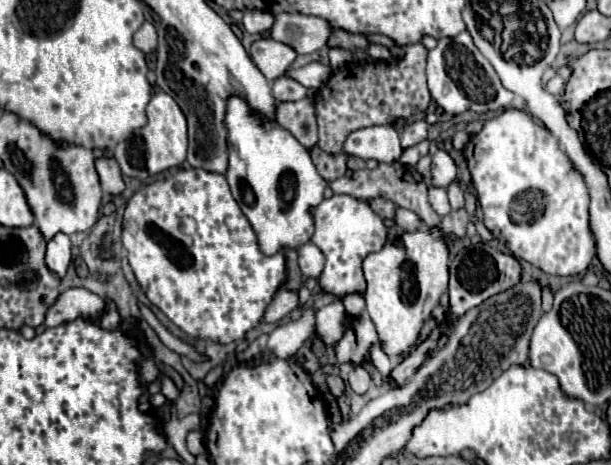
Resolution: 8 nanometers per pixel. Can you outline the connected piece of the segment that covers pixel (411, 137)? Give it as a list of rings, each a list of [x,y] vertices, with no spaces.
[[[421,120],[421,122],[413,122],[413,124],[409,124],[405,130],[403,130],[403,134],[401,134],[401,148],[405,150],[405,148],[411,148],[411,146],[415,146],[417,142],[421,142],[421,140],[425,140],[427,138],[427,122],[425,120]]]

